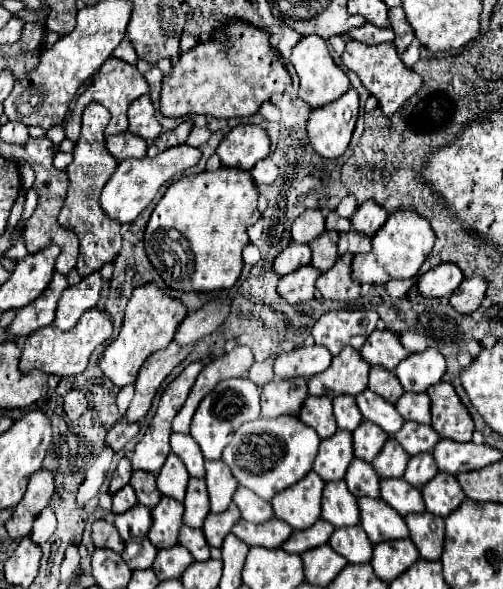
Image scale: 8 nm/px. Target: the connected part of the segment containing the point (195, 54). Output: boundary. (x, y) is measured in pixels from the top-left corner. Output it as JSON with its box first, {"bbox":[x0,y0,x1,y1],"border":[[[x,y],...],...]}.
{"bbox":[160,22,290,118],"border":[[[232,22],[218,30],[212,40],[200,42],[196,48],[184,52],[174,64],[174,72],[162,80],[160,112],[168,118],[184,118],[188,114],[204,114],[212,118],[240,118],[252,116],[258,108],[270,100],[274,92],[284,92],[290,84],[290,74],[286,66],[276,58],[274,48],[270,46],[270,34],[258,30],[246,22]]]}

